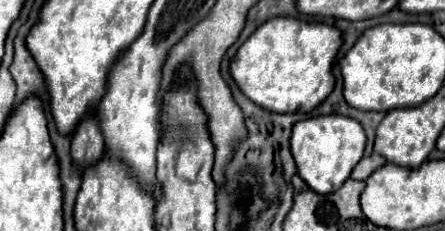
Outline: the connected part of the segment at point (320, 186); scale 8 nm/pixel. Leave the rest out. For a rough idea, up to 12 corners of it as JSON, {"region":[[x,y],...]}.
{"region":[[320,115],[292,129],[298,175],[340,189],[364,155],[356,119]]}

